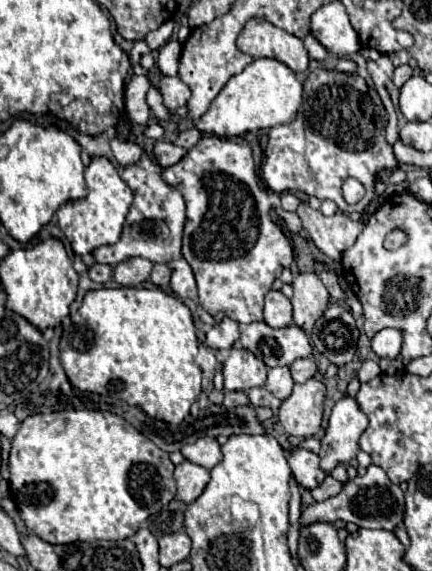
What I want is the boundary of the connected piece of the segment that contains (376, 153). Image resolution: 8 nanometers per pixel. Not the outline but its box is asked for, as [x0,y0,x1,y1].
[261,69,397,213]

